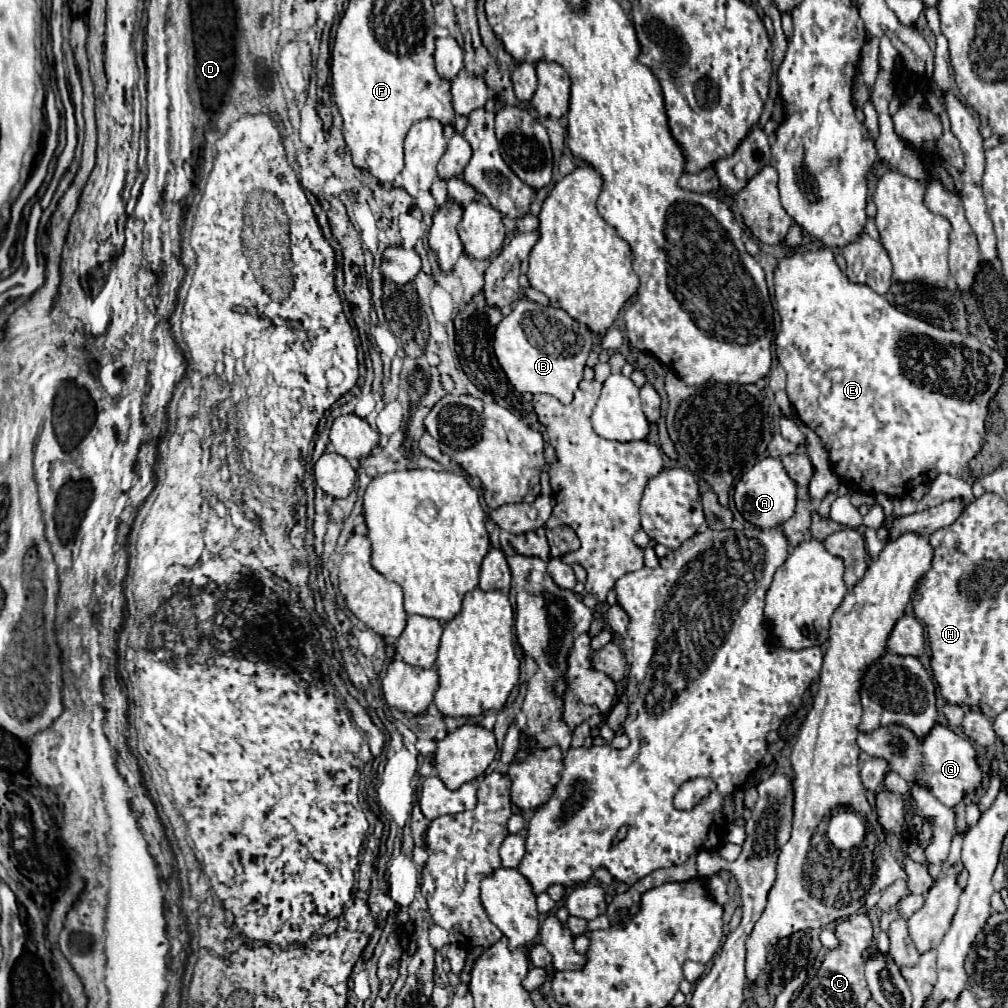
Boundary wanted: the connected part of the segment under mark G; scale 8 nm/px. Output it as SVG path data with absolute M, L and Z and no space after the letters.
M889 725L875 729L873 733L861 733L857 745L869 757L883 757L889 761L891 769L899 773L907 783L919 783L933 791L933 795L947 807L955 807L969 793L983 789L985 771L975 759L975 749L969 739L955 735L943 725L935 725L925 739L917 739L909 729Z

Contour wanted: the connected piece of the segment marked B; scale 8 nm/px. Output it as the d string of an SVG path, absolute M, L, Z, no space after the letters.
M521 299L515 309L497 325L493 343L497 361L517 391L553 395L563 405L573 401L573 395L583 379L583 369L591 347L593 335L587 325L581 325L563 309L543 307L529 299Z

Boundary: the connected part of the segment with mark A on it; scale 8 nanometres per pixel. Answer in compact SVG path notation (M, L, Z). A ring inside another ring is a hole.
M765 457L763 461L755 463L751 471L747 471L739 483L735 485L735 507L743 515L745 521L753 523L755 527L773 529L779 523L785 523L793 513L797 505L797 485L789 479L785 473L785 467L781 459Z

